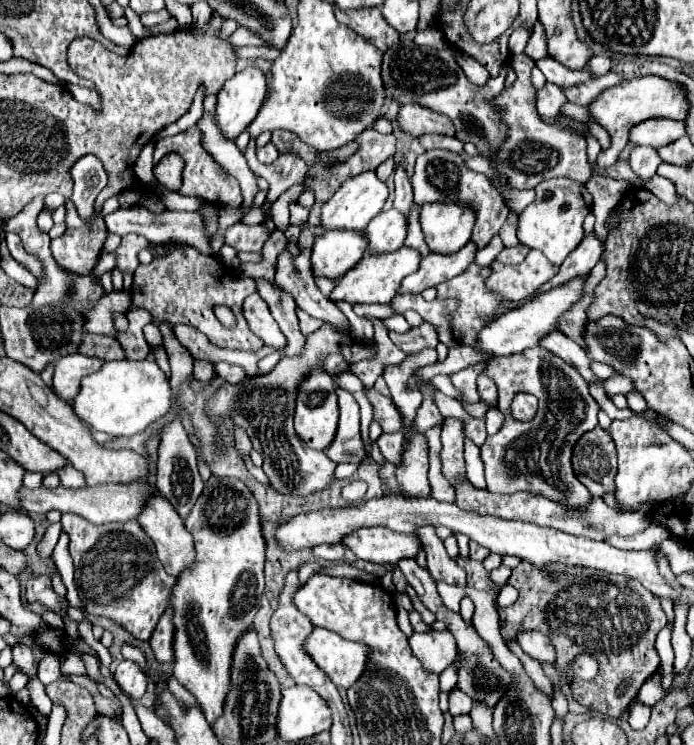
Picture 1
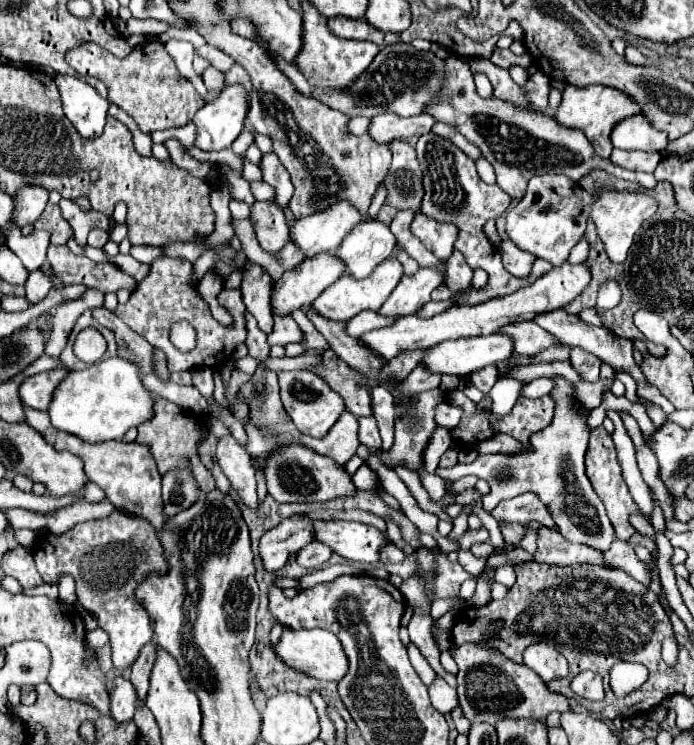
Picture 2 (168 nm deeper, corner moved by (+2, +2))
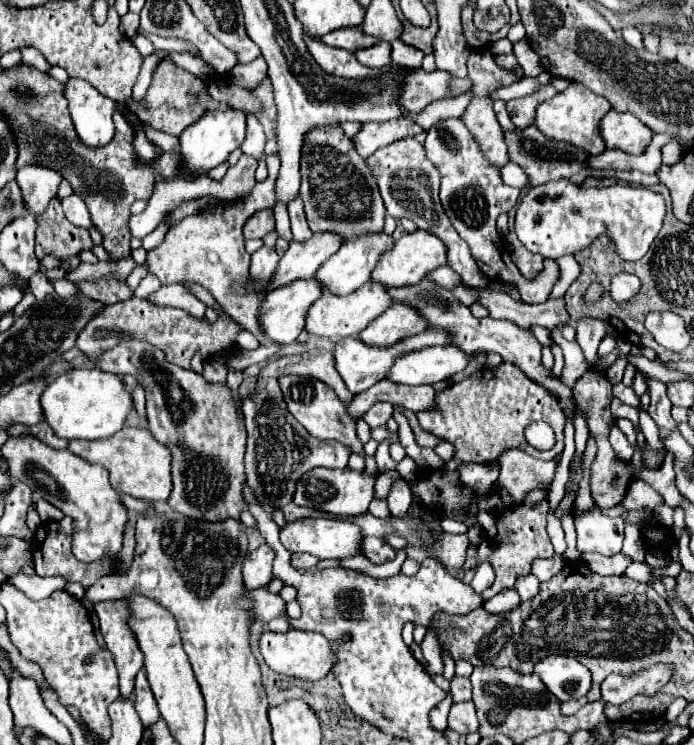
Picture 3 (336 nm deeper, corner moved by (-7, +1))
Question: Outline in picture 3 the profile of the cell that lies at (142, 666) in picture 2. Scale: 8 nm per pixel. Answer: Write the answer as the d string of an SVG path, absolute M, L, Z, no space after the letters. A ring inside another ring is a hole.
M140 670L136 676L136 688L134 688L134 708L140 716L140 722L144 728L150 728L152 724L158 722L160 712L154 700L154 694L150 692L148 680L146 680L146 670Z

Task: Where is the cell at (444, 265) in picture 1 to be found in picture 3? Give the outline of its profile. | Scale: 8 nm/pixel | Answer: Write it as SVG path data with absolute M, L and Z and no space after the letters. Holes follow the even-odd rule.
M392 304L358 334L358 340L366 346L392 348L394 344L420 334L424 328L426 324L422 324L422 316L418 316L414 308L406 308L406 304Z

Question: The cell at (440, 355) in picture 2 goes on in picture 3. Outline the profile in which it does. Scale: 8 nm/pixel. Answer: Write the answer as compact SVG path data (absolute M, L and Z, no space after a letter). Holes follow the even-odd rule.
M452 344L410 350L394 360L384 378L408 386L436 384L450 378L450 374L464 370L470 356L472 354L466 354Z

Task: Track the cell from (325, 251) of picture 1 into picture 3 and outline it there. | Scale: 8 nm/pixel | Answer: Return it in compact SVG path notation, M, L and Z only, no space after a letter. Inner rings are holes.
M296 280L294 284L288 284L286 288L276 288L274 292L266 294L260 304L258 310L258 322L266 334L266 338L274 344L280 346L288 346L294 344L298 334L302 332L302 320L306 318L306 308L310 308L310 304L314 304L314 300L318 300L318 296L322 296L322 292L318 292L318 284L314 284L314 280Z

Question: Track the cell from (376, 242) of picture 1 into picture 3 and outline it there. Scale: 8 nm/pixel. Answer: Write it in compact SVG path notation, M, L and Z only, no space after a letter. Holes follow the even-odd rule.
M380 232L378 236L360 236L358 240L348 240L346 244L340 246L340 250L330 256L330 260L326 260L314 274L314 280L320 282L322 290L328 294L350 294L354 290L358 290L362 284L366 284L370 280L370 272L374 270L374 264L378 262L378 256L382 256L382 252L386 252L392 246L392 236Z

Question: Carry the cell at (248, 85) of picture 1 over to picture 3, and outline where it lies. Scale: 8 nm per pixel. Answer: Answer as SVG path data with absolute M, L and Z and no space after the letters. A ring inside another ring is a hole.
M226 110L226 112L206 112L196 124L186 128L186 132L180 134L180 174L178 178L184 180L196 180L210 168L226 162L230 152L238 148L246 134L246 114L242 110Z

